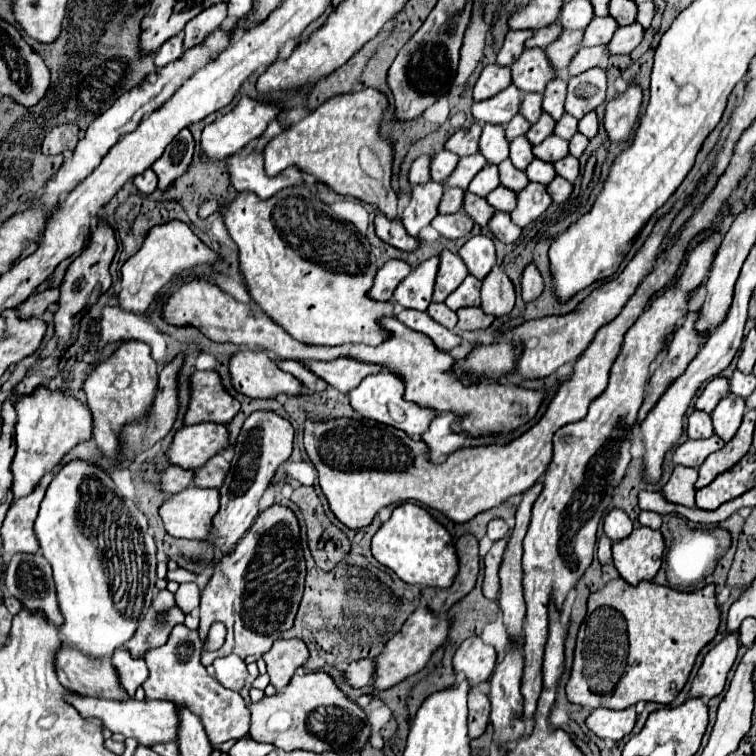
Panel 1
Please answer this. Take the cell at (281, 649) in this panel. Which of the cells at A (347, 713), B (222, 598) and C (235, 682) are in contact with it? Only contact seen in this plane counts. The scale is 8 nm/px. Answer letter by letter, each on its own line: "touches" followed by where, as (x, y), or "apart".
A: touches (287, 683)
B: touches (270, 646)
C: apart

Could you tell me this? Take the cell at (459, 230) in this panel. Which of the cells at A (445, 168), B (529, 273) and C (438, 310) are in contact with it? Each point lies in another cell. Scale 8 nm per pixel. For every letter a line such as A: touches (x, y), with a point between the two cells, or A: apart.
A: apart
B: apart
C: apart

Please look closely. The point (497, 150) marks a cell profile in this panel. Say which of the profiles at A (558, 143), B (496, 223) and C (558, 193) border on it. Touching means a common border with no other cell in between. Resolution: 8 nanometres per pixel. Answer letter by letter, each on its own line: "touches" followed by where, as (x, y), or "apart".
A: apart
B: apart
C: apart

